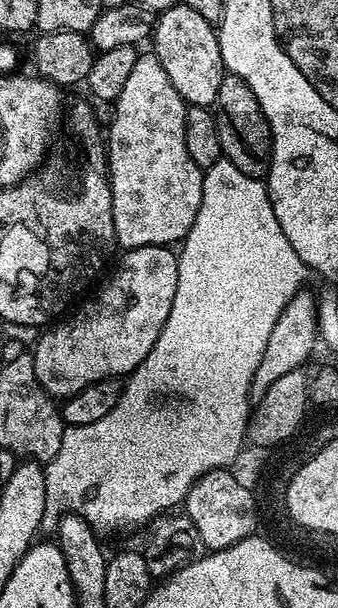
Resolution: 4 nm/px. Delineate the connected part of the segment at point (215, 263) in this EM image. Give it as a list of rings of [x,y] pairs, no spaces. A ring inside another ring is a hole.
[[[225,158],[215,162],[213,166],[205,169],[202,174],[202,197],[200,198],[200,210],[196,214],[196,222],[192,222],[192,230],[188,230],[185,240],[181,241],[178,257],[178,281],[176,282],[176,298],[172,302],[172,314],[168,314],[168,322],[164,322],[164,330],[160,330],[160,338],[156,338],[156,346],[152,346],[152,350],[148,350],[148,358],[144,358],[144,362],[140,362],[140,366],[136,366],[133,372],[129,373],[128,379],[125,381],[122,397],[116,402],[116,406],[112,406],[112,410],[108,410],[108,414],[104,414],[104,418],[98,419],[96,422],[88,422],[88,426],[69,426],[66,433],[62,435],[60,442],[60,450],[56,453],[56,458],[52,458],[45,465],[46,470],[46,520],[50,522],[57,521],[58,517],[69,511],[75,512],[80,518],[87,521],[91,528],[99,534],[105,532],[118,532],[121,528],[134,528],[137,524],[145,525],[154,519],[155,516],[161,516],[167,510],[174,508],[183,503],[188,494],[188,490],[192,490],[195,482],[204,474],[208,474],[217,468],[229,469],[230,463],[234,464],[241,454],[242,442],[248,436],[248,421],[252,411],[250,398],[250,383],[256,374],[256,366],[260,366],[260,357],[264,355],[264,346],[268,346],[268,337],[272,334],[272,326],[276,326],[276,318],[280,318],[280,314],[284,310],[284,306],[288,306],[288,302],[296,295],[303,291],[302,284],[308,277],[308,269],[305,262],[300,258],[300,254],[296,254],[296,250],[292,250],[292,246],[288,242],[288,238],[284,238],[284,230],[280,230],[280,222],[276,222],[276,214],[272,210],[272,202],[270,201],[270,193],[266,190],[266,185],[262,180],[252,178],[248,174],[244,174],[244,170],[236,170],[236,166],[232,166],[232,162],[228,162]]]

